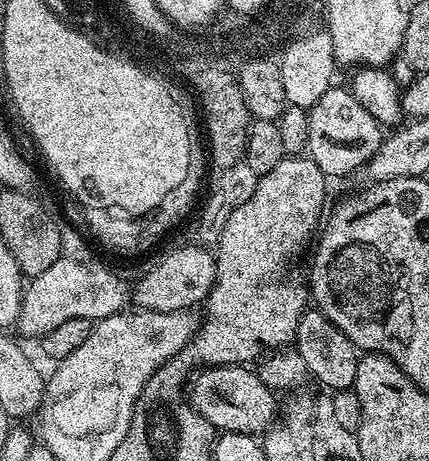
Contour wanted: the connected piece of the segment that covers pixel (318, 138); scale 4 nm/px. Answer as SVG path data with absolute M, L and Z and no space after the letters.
M330 86L328 93L324 93L324 97L316 101L316 105L308 107L310 116L306 151L309 159L316 161L316 165L320 165L327 177L361 172L376 149L380 149L384 138L382 124L374 120L372 113L368 113L368 109L360 105L360 101L356 101L353 91L342 87Z

